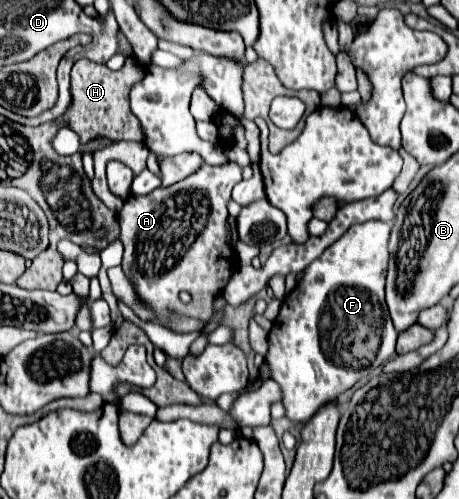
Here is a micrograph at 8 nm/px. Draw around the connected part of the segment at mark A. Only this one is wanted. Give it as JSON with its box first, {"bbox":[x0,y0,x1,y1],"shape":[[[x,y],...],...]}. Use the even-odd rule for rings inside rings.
{"bbox":[121,162,241,326],"shape":[[[227,162],[223,166],[209,166],[203,164],[195,174],[189,178],[169,186],[169,188],[157,188],[151,194],[145,196],[129,196],[129,200],[123,206],[123,228],[121,228],[121,242],[125,246],[123,254],[123,272],[129,276],[131,284],[137,288],[139,300],[143,304],[149,304],[153,312],[157,312],[157,320],[167,326],[169,316],[189,316],[197,318],[203,324],[209,322],[209,316],[213,316],[213,300],[219,298],[225,284],[231,280],[233,272],[237,272],[237,256],[233,246],[227,242],[227,202],[231,200],[233,186],[241,180],[241,168],[233,162]],[[179,292],[191,292],[193,300],[191,304],[179,302]]]}

